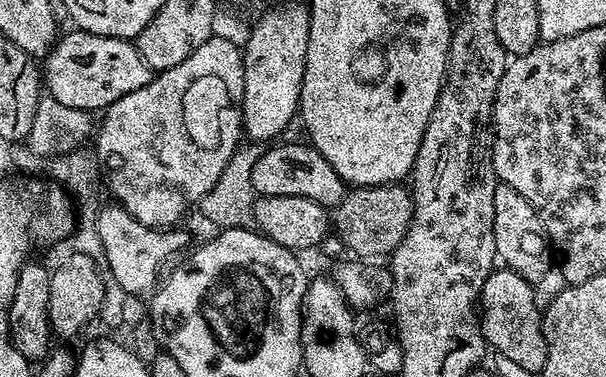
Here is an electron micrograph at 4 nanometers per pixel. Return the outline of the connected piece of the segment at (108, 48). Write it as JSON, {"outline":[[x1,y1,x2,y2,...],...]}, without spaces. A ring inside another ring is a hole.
{"outline":[[72,30,66,34,58,35,57,43,53,45,48,56,43,60,43,84,48,95,53,96,63,106,78,108,84,112,93,114,95,110,110,108,119,98,147,86,147,82,152,80,155,73,152,68,143,62,139,54,136,43,133,40,120,40,114,36,100,36,80,30]]}

